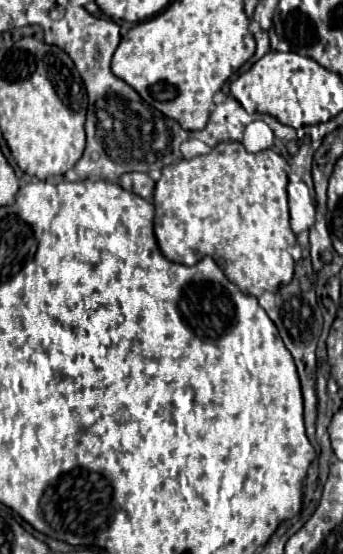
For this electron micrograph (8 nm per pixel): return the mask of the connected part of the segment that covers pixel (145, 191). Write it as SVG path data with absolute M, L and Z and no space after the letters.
M125 173L119 177L119 185L131 193L137 193L143 199L151 199L155 181L147 173Z

